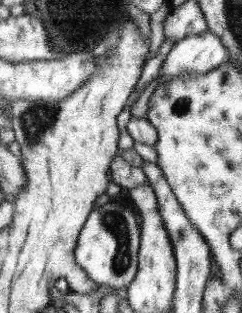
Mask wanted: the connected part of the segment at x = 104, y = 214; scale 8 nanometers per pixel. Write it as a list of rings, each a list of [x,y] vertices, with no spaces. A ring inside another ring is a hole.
[[[112,199],[93,210],[77,238],[74,260],[98,285],[126,289],[138,270],[140,228],[130,205]]]

